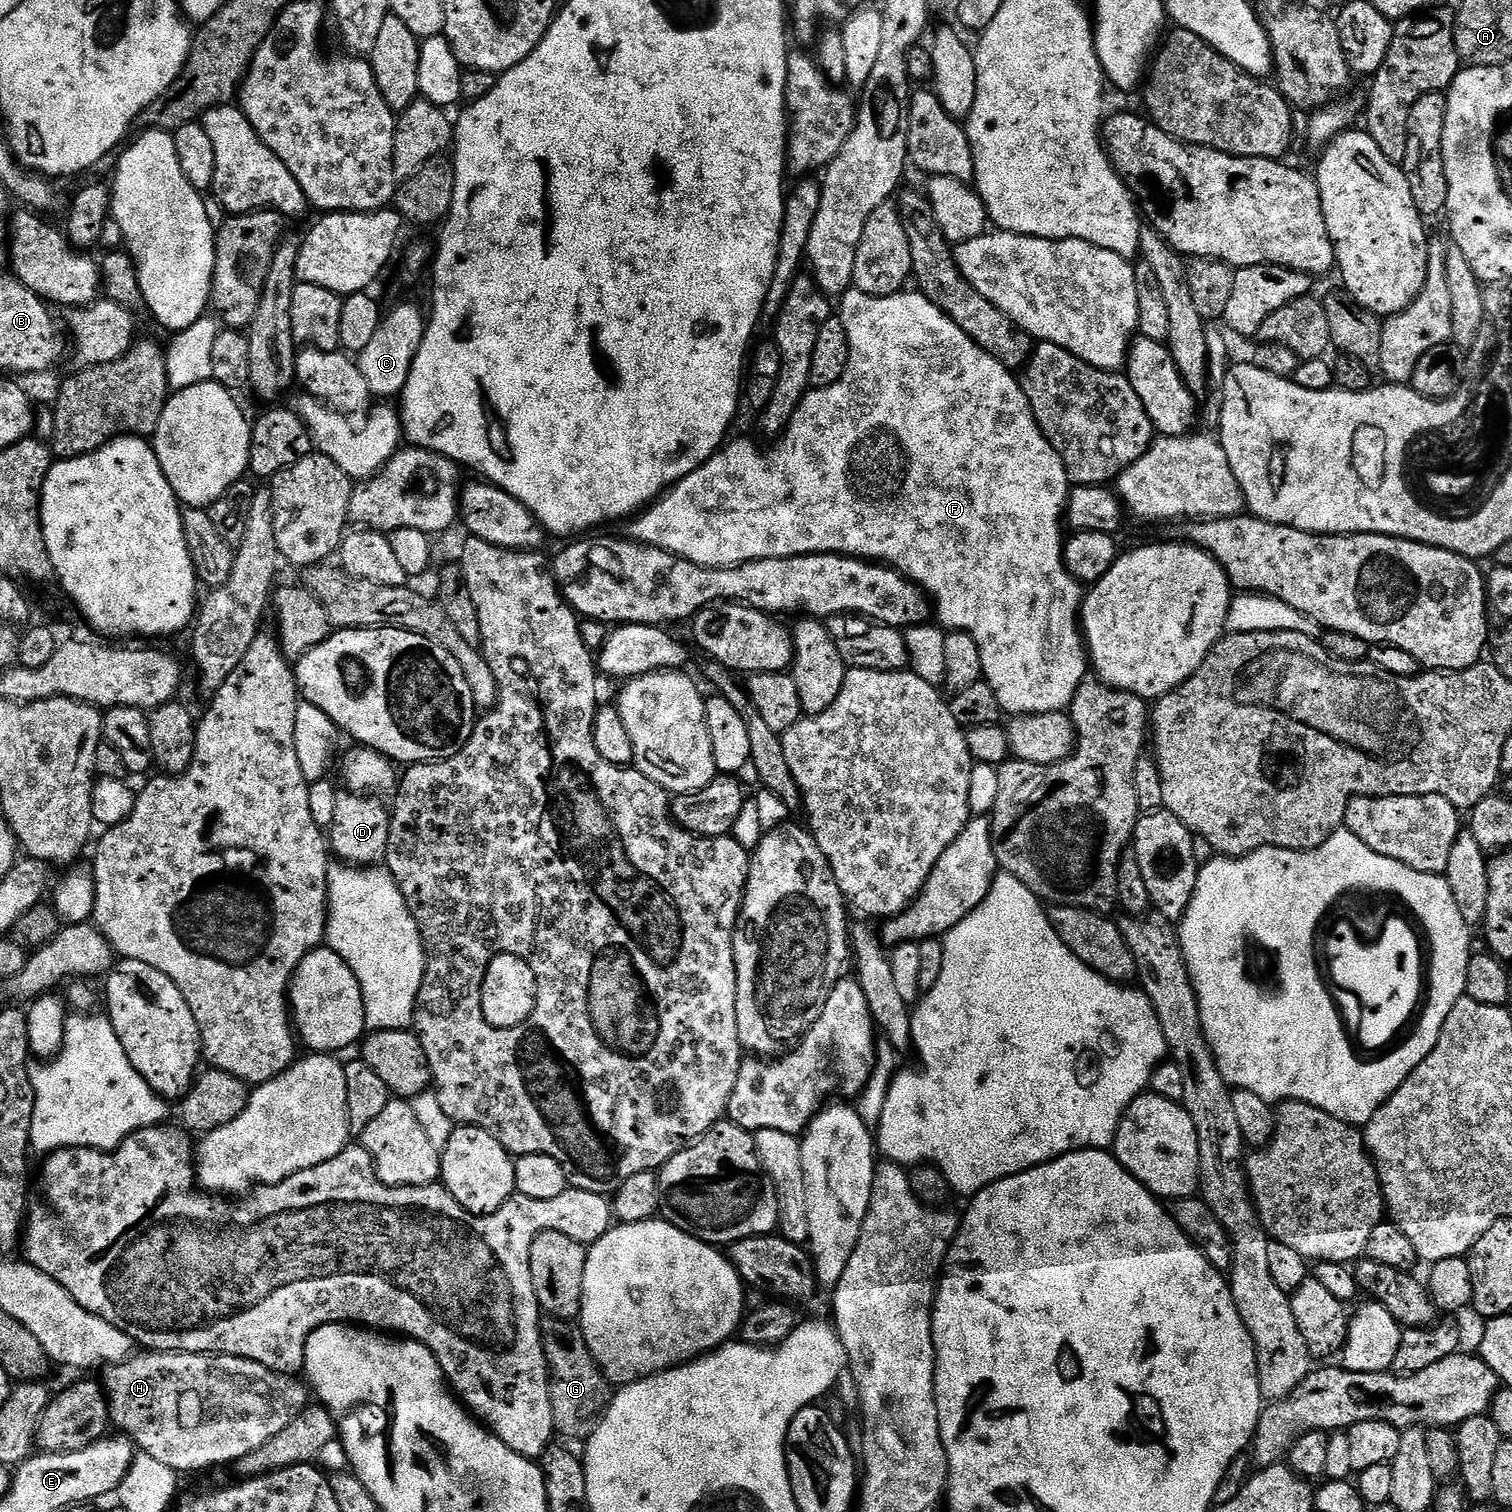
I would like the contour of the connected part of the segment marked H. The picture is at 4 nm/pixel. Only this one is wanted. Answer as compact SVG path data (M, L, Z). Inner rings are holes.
M144 1350L139 1354L133 1354L120 1364L113 1364L103 1369L104 1380L102 1379L102 1387L105 1396L108 1397L108 1414L111 1423L115 1427L117 1424L120 1427L117 1429L127 1436L140 1452L150 1454L150 1458L164 1463L165 1466L170 1466L178 1474L200 1472L203 1468L216 1468L219 1464L235 1465L237 1460L246 1458L246 1454L254 1454L254 1450L258 1450L258 1446L266 1446L266 1442L270 1442L270 1438L274 1438L274 1434L286 1430L286 1426L290 1426L290 1422L294 1422L294 1418L298 1418L300 1411L307 1408L310 1403L309 1389L303 1383L300 1385L299 1379L284 1376L280 1372L270 1370L253 1360L238 1358L237 1356L205 1354L203 1352L153 1352Z

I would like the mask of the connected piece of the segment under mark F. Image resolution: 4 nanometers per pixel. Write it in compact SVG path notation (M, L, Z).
M849 290L839 297L838 315L846 326L850 346L846 374L842 374L842 378L829 388L813 387L806 393L798 410L794 410L794 418L790 418L783 436L775 441L776 448L768 453L764 453L752 440L733 439L725 443L697 472L691 472L673 485L661 499L643 509L631 521L631 539L652 544L655 548L666 548L681 560L707 568L737 568L751 560L807 556L809 552L838 552L841 556L879 562L896 569L907 580L923 588L934 609L935 623L940 628L948 632L965 632L974 638L974 642L978 642L983 679L994 690L1004 714L1013 717L1065 711L1071 705L1078 686L1090 672L1088 649L1080 627L1082 585L1066 570L1066 536L1060 533L1060 524L1062 528L1066 520L1070 491L1068 471L1054 446L1050 446L1050 442L1041 434L1032 407L1020 388L1019 379L1000 359L979 348L919 290L908 291L901 290L892 296L867 296Z

